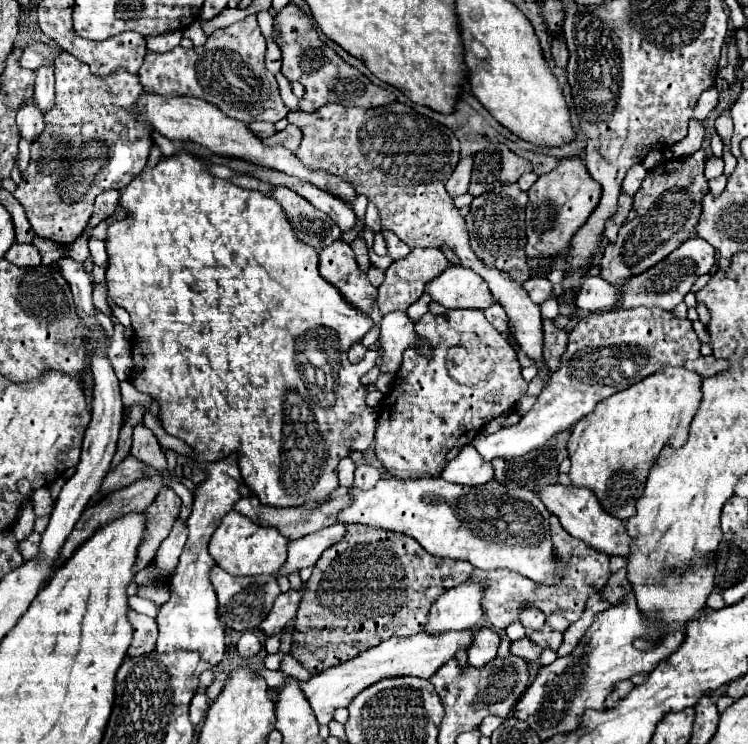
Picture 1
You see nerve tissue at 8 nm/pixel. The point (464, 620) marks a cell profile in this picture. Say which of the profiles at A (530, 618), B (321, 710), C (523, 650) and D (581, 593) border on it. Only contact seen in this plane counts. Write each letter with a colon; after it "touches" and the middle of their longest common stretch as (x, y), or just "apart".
A: apart
B: touches (448, 630)
C: apart
D: touches (483, 595)

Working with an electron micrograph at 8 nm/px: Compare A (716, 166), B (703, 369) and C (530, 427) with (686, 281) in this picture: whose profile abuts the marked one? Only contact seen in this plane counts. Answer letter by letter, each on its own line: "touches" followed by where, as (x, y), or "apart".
A: apart
B: apart
C: touches (632, 308)

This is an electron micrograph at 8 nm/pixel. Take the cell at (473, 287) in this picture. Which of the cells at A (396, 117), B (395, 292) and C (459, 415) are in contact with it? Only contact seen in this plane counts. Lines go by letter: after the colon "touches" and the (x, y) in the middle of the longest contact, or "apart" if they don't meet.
A: touches (482, 278)
B: touches (433, 278)
C: touches (466, 308)

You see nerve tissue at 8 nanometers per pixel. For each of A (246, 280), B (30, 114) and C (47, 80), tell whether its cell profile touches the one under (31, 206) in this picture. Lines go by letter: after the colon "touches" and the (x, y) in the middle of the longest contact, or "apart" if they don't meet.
A: touches (133, 178)
B: touches (41, 132)
C: touches (54, 89)

